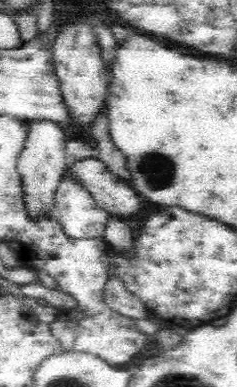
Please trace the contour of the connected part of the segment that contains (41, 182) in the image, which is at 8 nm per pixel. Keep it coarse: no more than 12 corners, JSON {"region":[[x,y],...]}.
{"region":[[30,121],[18,174],[27,219],[55,207],[68,167],[61,123]]}

